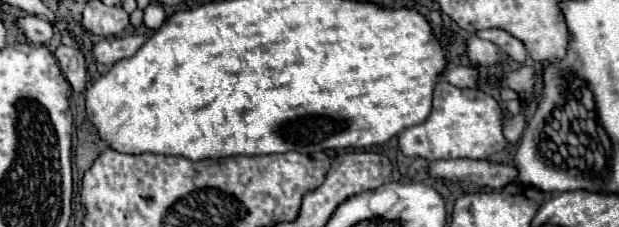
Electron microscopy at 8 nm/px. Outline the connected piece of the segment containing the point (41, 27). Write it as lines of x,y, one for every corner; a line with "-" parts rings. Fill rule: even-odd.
38,16
20,18
18,28
24,32
30,44
46,44
52,38
52,24

